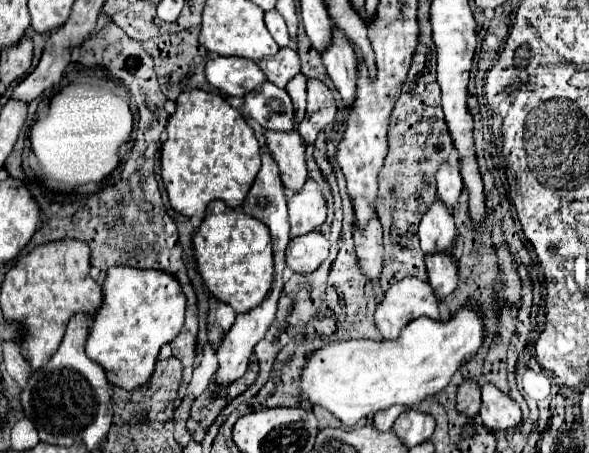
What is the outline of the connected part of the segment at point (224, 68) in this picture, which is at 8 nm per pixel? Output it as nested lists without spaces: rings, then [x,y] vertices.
[[[211,57],[205,65],[205,75],[215,89],[231,97],[245,97],[267,79],[257,63],[241,57]]]

